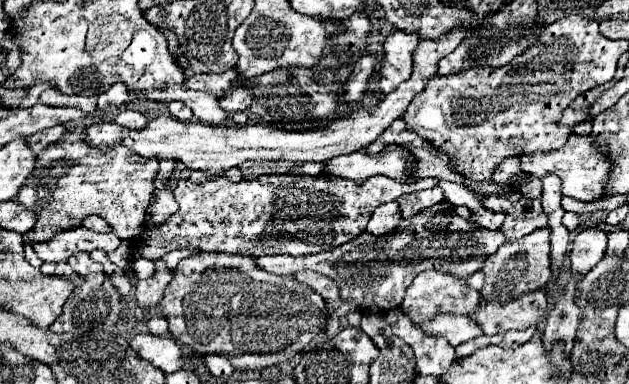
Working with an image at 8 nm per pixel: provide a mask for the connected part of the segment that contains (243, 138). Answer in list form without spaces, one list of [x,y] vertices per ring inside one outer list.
[[[461,28],[453,30],[451,34],[439,38],[439,40],[421,40],[415,58],[413,58],[413,74],[407,82],[403,82],[397,90],[387,94],[375,110],[359,108],[351,116],[331,122],[325,128],[317,130],[305,130],[305,132],[285,132],[277,128],[269,128],[263,124],[255,126],[241,126],[241,128],[227,128],[227,126],[211,126],[203,122],[183,122],[173,116],[157,116],[147,122],[143,130],[129,130],[115,122],[99,122],[85,128],[85,142],[91,148],[107,150],[115,146],[125,146],[133,150],[135,154],[143,158],[171,158],[181,160],[191,170],[205,170],[207,174],[223,174],[225,170],[239,166],[245,160],[291,160],[291,162],[325,162],[339,154],[351,154],[361,148],[367,148],[375,138],[395,120],[401,118],[413,100],[415,94],[419,94],[425,88],[425,80],[437,72],[439,58],[447,56],[451,50],[455,50],[461,40],[467,38],[467,32]]]

